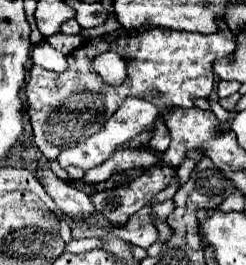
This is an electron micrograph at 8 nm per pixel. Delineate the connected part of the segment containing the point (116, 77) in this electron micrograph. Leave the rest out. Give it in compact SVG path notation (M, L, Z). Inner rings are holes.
M104 52L92 62L94 70L102 76L104 82L116 86L126 78L126 62L116 52Z

